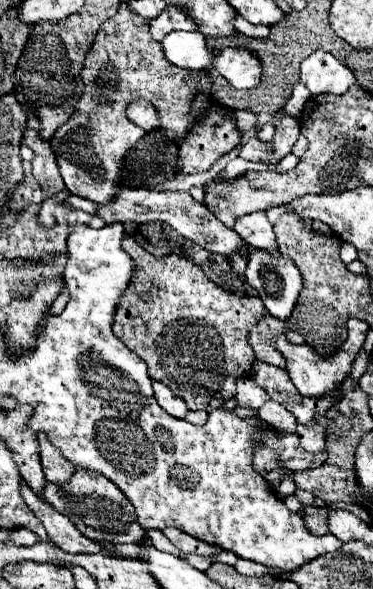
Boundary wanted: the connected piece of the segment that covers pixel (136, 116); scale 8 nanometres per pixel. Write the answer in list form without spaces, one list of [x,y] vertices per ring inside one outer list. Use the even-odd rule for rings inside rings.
[[[132,101],[128,105],[128,119],[146,131],[152,131],[158,125],[156,111],[148,101]]]

